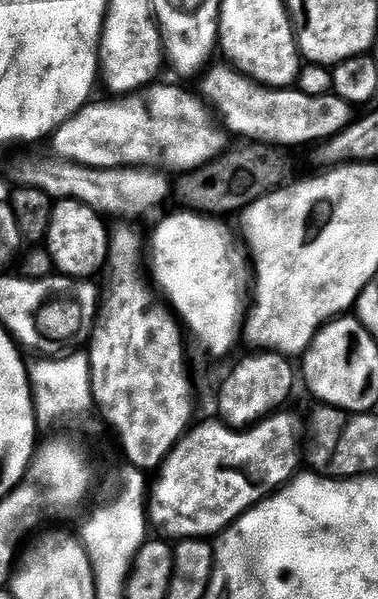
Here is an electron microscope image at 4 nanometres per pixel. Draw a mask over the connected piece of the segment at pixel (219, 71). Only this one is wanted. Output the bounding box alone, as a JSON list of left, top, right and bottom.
[200,65,355,148]

